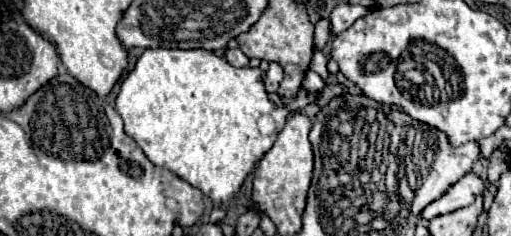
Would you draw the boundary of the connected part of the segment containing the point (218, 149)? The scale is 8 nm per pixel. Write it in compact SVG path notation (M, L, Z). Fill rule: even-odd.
M145 49L137 67L127 75L115 101L115 109L125 121L125 131L143 149L149 161L157 167L169 169L183 181L199 189L215 205L231 201L255 163L273 147L275 135L283 129L287 109L277 107L263 85L263 71L259 67L233 67L223 57L205 49ZM269 117L275 125L273 133L261 129L261 119Z

